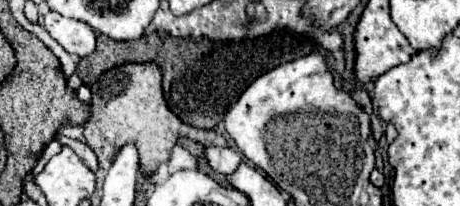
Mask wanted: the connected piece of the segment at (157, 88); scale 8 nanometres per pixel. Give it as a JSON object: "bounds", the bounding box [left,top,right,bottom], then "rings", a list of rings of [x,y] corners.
{"bounds":[83,62,227,180],"rings":[[[153,62],[145,64],[121,64],[105,74],[91,86],[93,100],[91,100],[91,118],[83,126],[85,128],[85,142],[99,158],[97,180],[103,180],[103,174],[109,168],[111,156],[117,148],[125,144],[135,144],[139,150],[141,172],[151,174],[157,170],[161,162],[167,162],[171,156],[171,148],[175,146],[177,138],[187,136],[205,146],[227,147],[226,139],[215,134],[214,130],[193,128],[183,124],[167,106],[163,88],[161,88],[161,68]]]}

